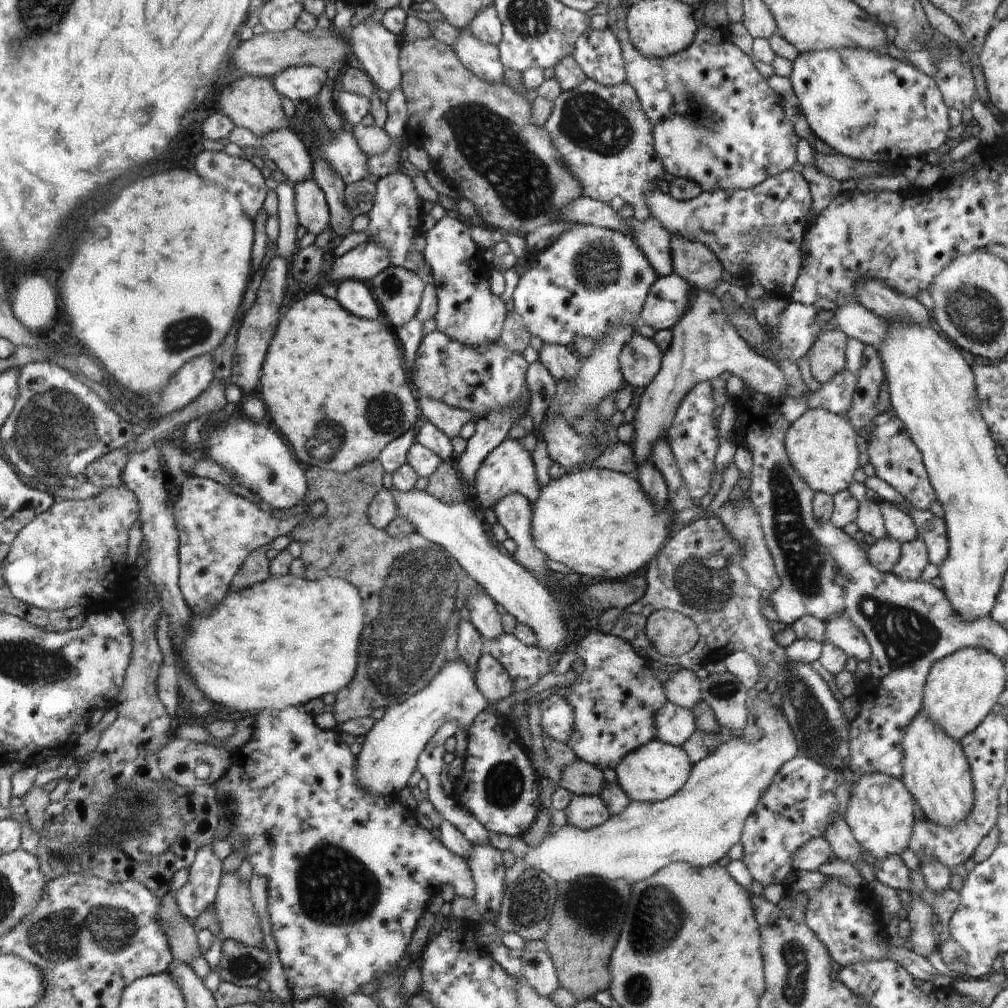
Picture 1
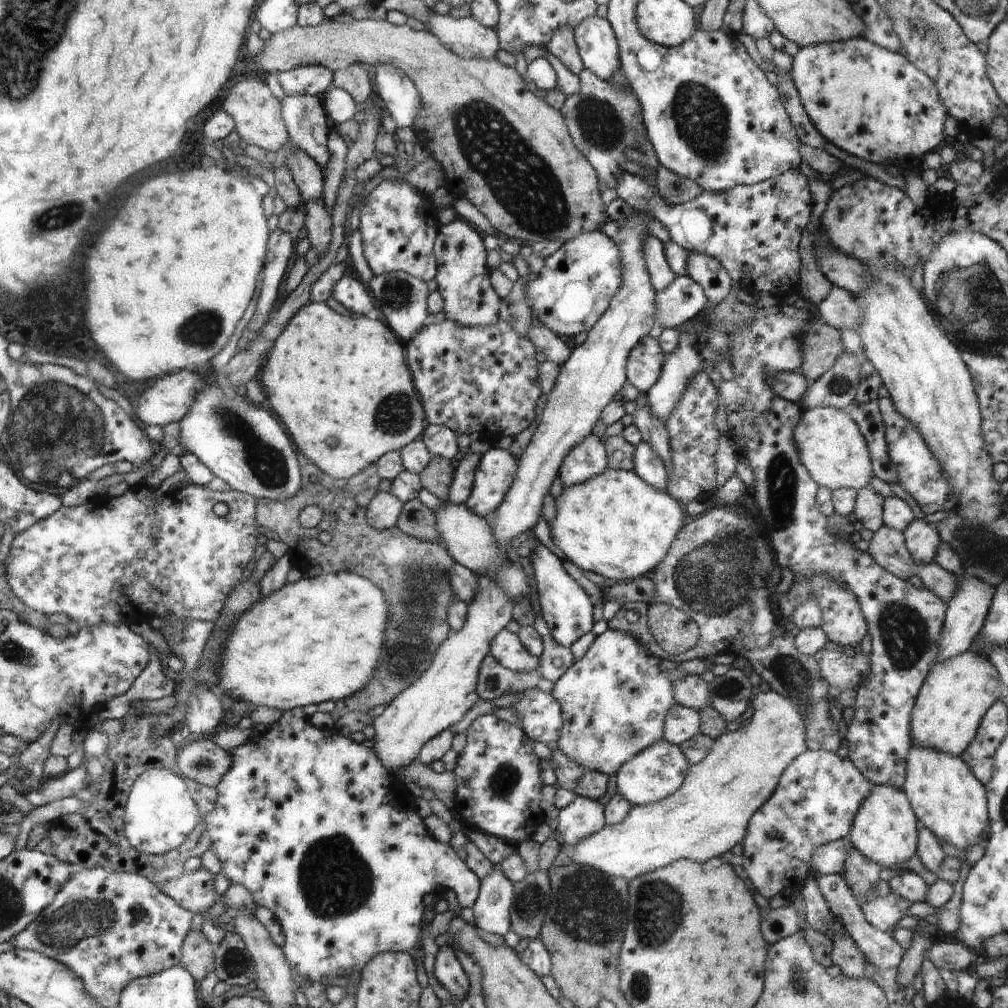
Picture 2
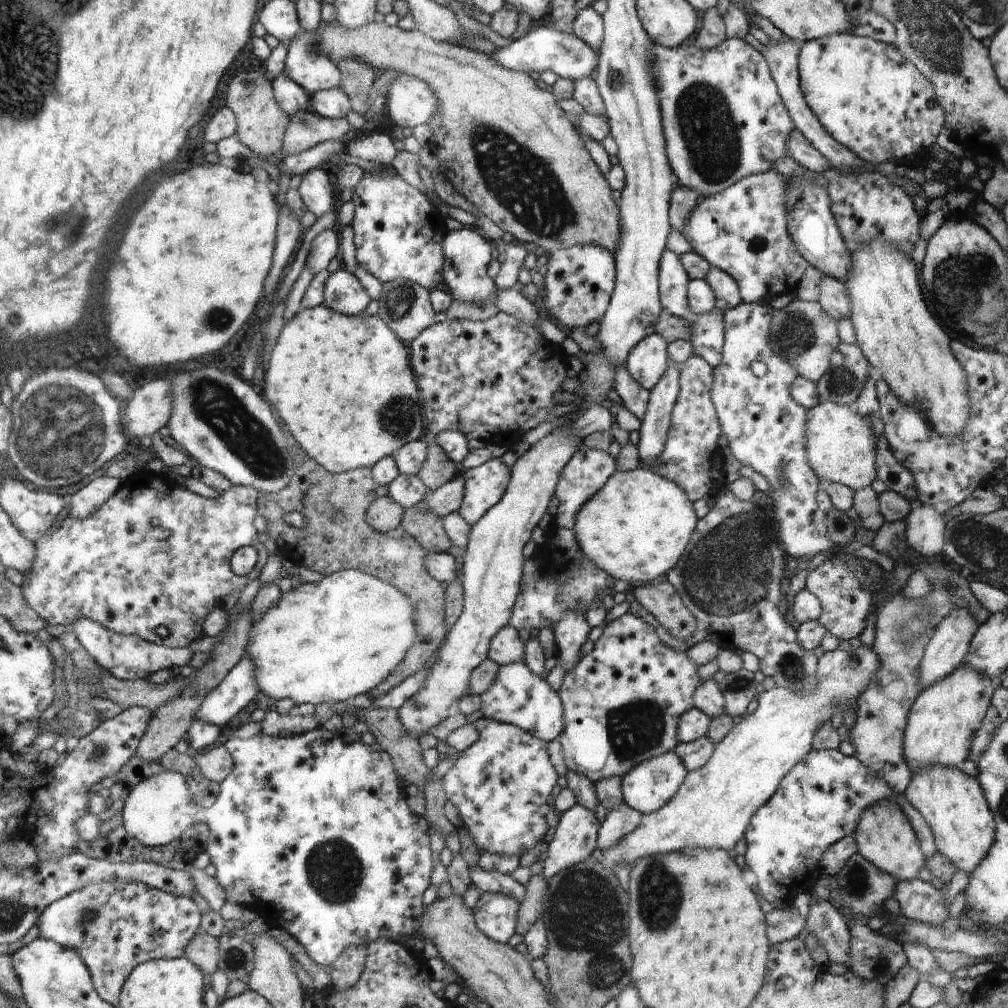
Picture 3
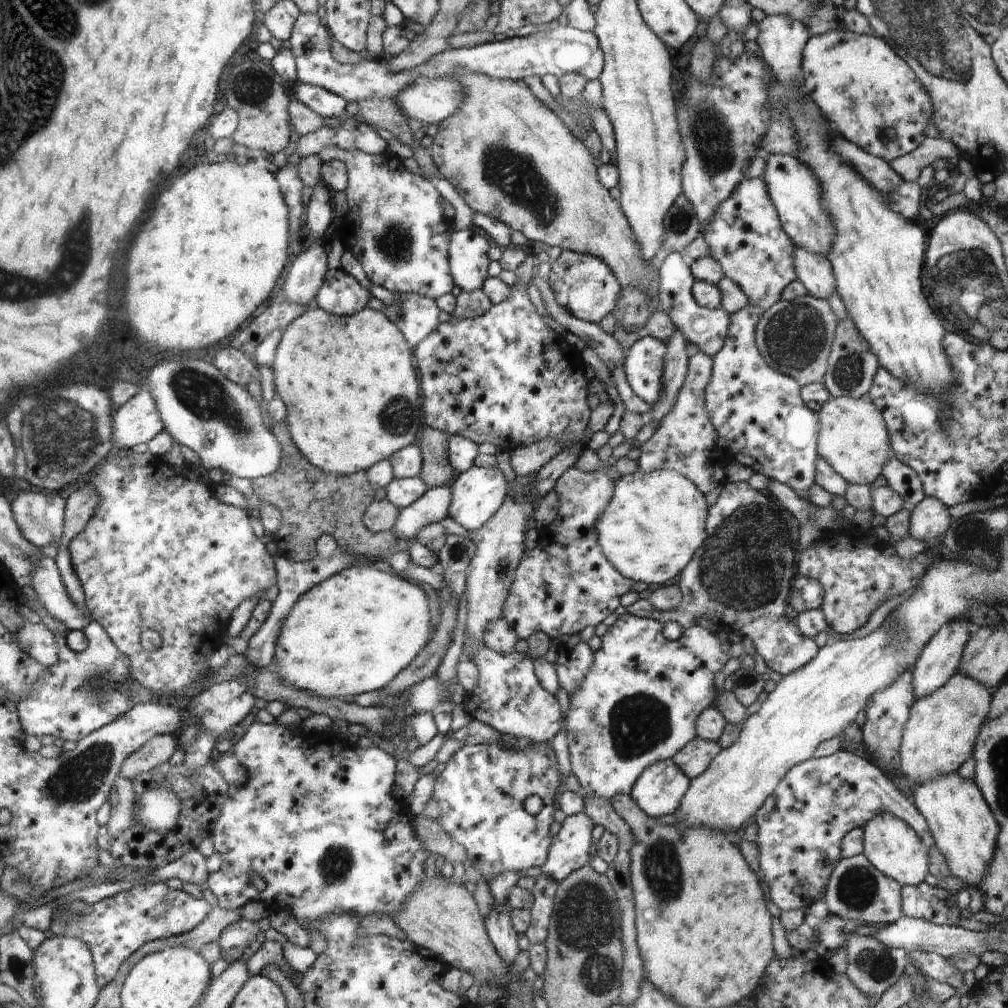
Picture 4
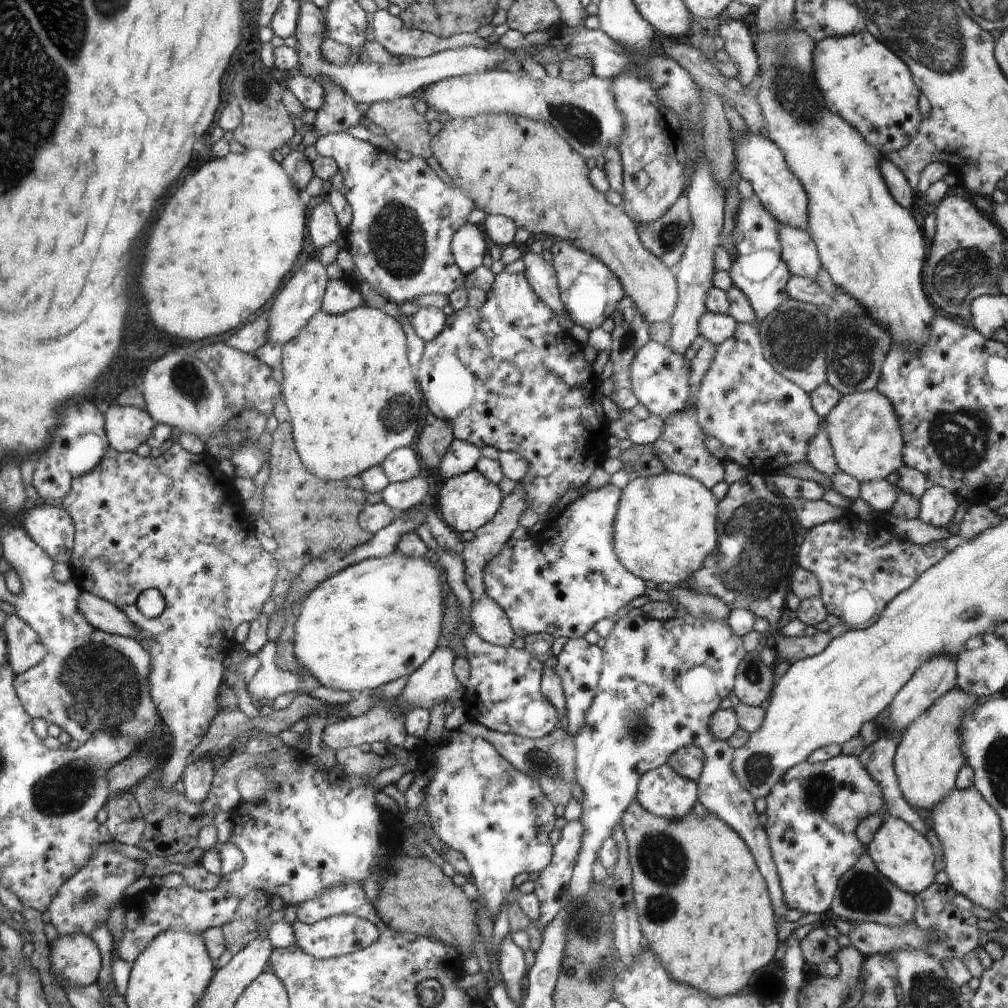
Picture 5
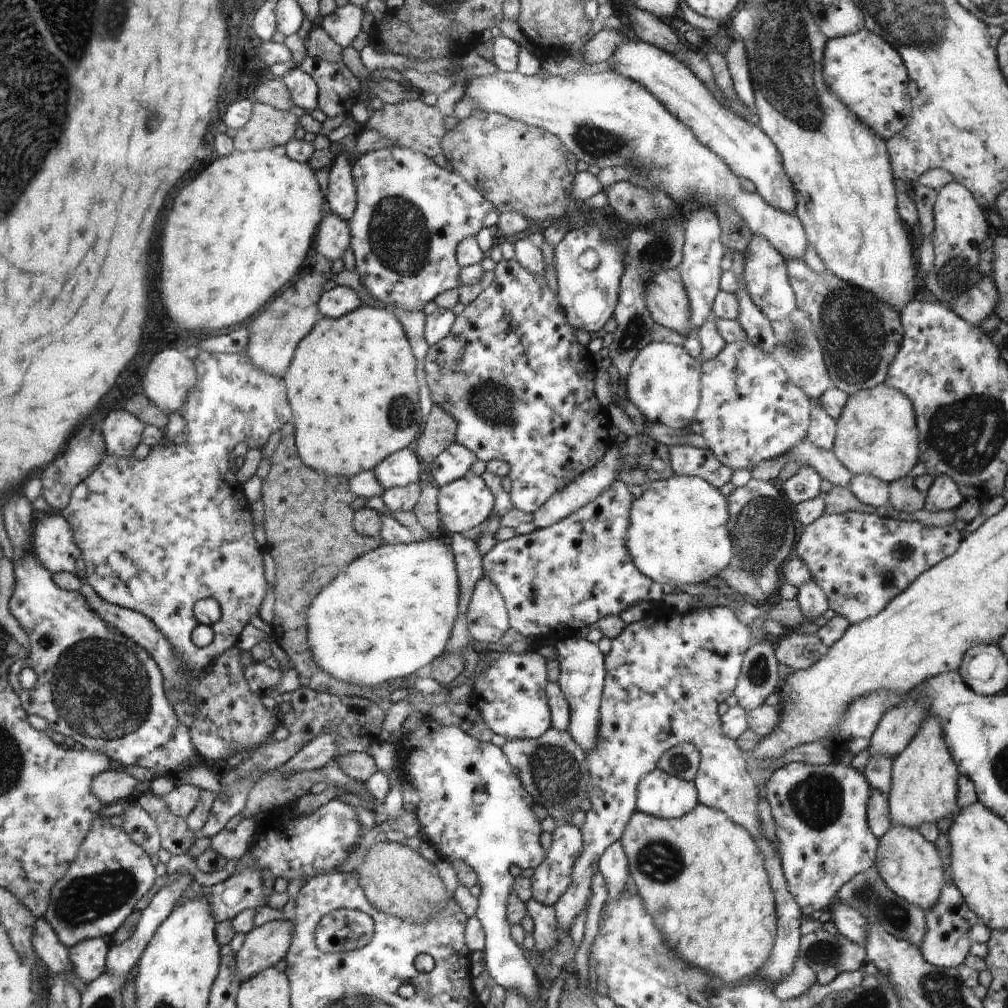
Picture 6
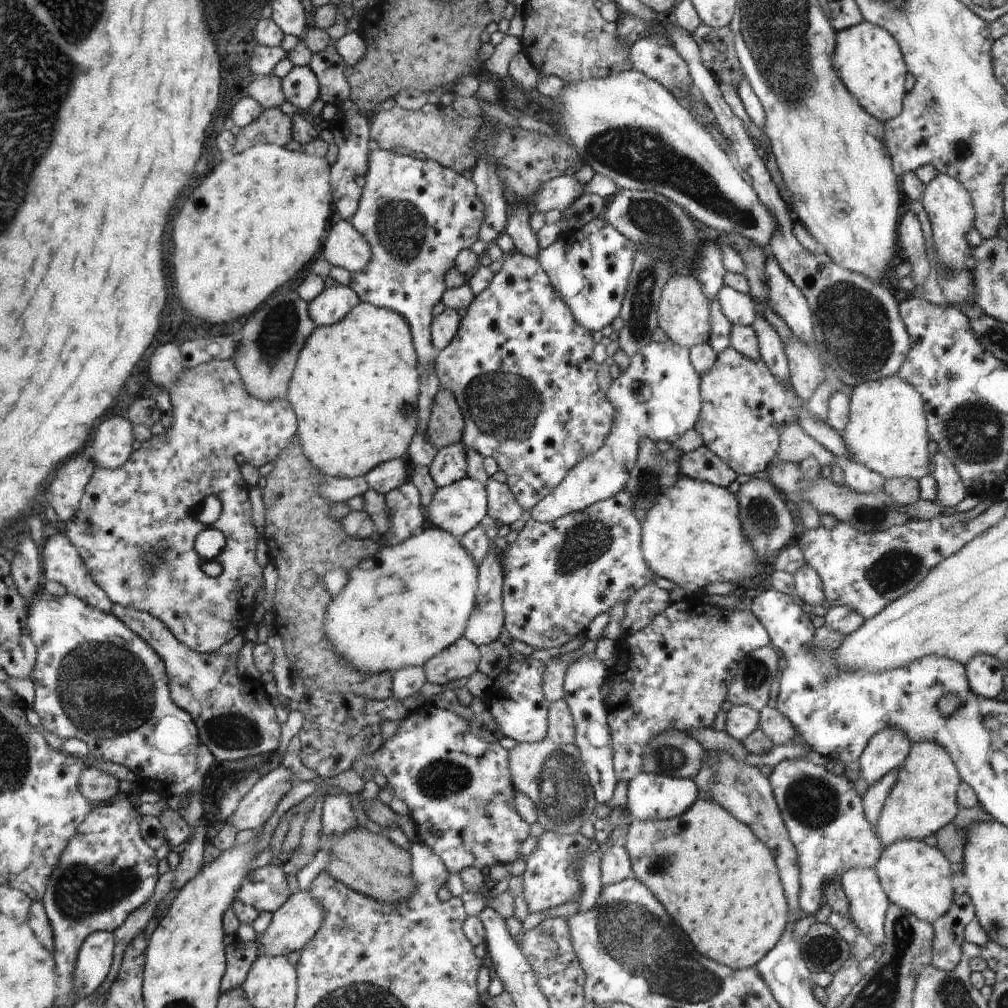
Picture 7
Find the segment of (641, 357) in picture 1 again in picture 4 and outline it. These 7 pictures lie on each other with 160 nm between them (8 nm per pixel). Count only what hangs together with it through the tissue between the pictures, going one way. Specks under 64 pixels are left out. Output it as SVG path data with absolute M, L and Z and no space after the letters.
M644 334L625 352L623 369L634 394L648 404L661 399L668 345Z

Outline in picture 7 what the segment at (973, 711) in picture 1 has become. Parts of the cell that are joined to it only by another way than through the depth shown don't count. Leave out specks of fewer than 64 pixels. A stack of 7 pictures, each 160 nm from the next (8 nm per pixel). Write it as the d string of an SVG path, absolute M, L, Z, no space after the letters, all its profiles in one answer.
M919 740L912 744L912 750L905 760L896 777L896 784L892 787L884 806L882 807L878 822L874 828L878 838L884 848L889 844L899 840L914 839L923 840L925 836L930 836L950 824L958 812L958 802L956 802L956 788L960 787L960 777L956 762L948 753L948 750L936 741Z

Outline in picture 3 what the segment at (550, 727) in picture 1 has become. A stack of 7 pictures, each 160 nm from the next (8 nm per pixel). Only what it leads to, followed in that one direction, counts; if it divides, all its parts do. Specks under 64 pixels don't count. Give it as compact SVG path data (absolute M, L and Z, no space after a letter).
M523 661L499 666L494 684L479 697L484 718L518 725L518 728L547 743L559 739L565 728L564 705L560 694L552 690L548 681L533 673Z

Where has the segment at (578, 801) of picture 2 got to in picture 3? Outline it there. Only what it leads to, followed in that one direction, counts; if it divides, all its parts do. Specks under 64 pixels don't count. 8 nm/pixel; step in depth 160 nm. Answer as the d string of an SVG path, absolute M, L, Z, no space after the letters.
M576 803L572 808L563 812L559 818L554 838L549 843L548 852L543 854L544 867L541 874L546 877L546 880L566 870L569 866L588 859L598 847L597 835L600 834L600 828L601 823L596 813L586 808L585 805Z

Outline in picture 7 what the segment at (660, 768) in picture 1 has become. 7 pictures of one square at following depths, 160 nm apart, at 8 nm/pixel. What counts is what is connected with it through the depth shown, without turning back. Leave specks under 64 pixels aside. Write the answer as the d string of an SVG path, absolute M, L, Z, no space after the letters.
M642 772L642 774L628 782L628 803L626 808L628 808L634 820L673 819L689 810L694 801L698 799L698 791L696 781L664 774L659 775L658 773Z

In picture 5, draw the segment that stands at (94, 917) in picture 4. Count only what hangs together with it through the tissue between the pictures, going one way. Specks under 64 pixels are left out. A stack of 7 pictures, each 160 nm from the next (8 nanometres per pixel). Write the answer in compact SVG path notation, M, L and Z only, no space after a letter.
M186 884L179 888L165 886L146 888L126 900L124 930L116 948L112 950L112 956L118 956L124 962L134 962L158 935L166 931L183 930L198 935L210 927L221 927L234 920L239 900L237 896L218 887L209 891L199 891Z

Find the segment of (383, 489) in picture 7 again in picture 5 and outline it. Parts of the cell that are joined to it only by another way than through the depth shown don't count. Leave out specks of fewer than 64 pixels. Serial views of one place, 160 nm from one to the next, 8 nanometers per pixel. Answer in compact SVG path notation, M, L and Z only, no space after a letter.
M410 447L399 448L381 464L390 483L399 483L424 474L420 456Z

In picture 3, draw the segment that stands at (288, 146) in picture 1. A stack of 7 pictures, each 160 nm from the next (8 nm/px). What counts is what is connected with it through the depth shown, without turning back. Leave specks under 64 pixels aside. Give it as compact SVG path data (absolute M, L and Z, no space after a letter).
M321 167L310 169L302 175L301 184L294 195L316 218L334 208L335 196L328 175Z

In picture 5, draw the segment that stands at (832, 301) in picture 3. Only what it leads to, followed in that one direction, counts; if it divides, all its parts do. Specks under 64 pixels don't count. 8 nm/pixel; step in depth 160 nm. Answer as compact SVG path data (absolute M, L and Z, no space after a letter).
M779 224L782 256L792 275L816 281L822 268L817 245L808 231Z

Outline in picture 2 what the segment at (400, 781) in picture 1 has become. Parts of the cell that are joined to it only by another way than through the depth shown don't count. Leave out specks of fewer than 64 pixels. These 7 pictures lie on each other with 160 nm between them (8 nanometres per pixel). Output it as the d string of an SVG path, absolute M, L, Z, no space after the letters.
M478 575L478 579L479 591L467 606L464 626L441 644L429 670L373 719L375 737L372 739L372 750L394 775L400 775L401 769L406 769L416 758L420 758L421 748L430 739L460 722L480 697L477 683L481 664L485 656L492 652L492 640L501 631L500 628L510 622L512 604L501 587L487 575Z

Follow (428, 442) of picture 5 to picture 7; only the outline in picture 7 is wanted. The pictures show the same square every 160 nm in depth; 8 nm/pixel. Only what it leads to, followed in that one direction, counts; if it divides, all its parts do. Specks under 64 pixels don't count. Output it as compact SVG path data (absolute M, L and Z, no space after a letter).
M440 387L432 403L425 438L438 451L460 442L464 435L465 419L453 393Z

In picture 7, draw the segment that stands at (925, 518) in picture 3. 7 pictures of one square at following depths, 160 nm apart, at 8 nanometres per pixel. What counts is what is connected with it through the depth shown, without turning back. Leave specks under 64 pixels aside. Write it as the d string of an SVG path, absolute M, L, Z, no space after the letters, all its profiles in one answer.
M937 452L932 458L935 466L931 475L937 482L937 495L935 503L942 508L952 508L968 496L967 488L953 462L945 455Z

